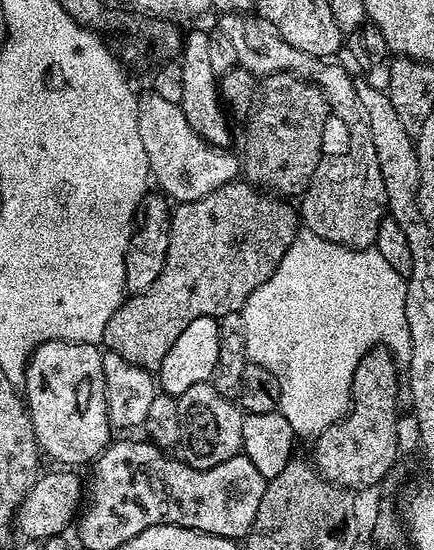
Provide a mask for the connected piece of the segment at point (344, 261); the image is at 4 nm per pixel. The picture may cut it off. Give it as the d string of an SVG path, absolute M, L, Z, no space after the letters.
M308 230L298 231L297 237L291 242L291 246L287 250L287 254L283 254L283 262L279 262L279 266L275 270L275 274L271 278L267 278L267 282L263 282L263 286L259 286L255 291L247 298L244 308L241 309L241 317L243 318L243 326L247 330L247 354L249 355L250 364L258 364L263 366L263 370L271 370L271 374L275 374L275 378L279 378L279 402L281 407L279 411L283 414L283 418L287 418L287 422L291 422L291 430L293 431L294 437L301 438L301 436L309 436L308 438L315 438L323 430L327 430L327 426L332 424L337 424L342 420L343 417L348 416L351 407L351 393L353 390L353 375L357 369L357 364L364 357L365 353L369 351L370 348L382 347L388 348L390 352L393 353L394 357L398 361L405 362L408 361L409 355L411 354L411 334L407 330L407 290L405 289L406 277L403 277L395 271L393 267L383 258L383 254L377 252L376 247L368 248L349 248L347 245L336 244L333 241L327 241L321 238L319 235L310 232Z

